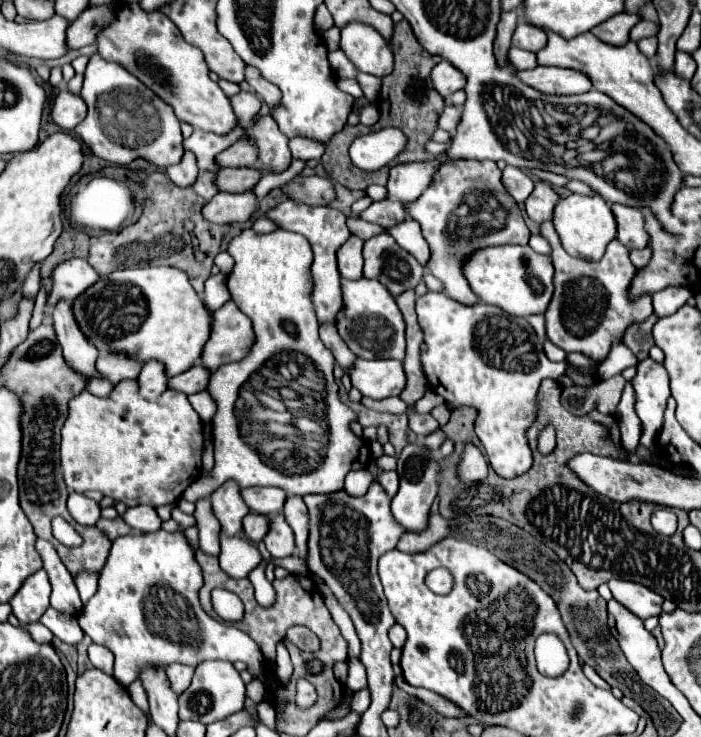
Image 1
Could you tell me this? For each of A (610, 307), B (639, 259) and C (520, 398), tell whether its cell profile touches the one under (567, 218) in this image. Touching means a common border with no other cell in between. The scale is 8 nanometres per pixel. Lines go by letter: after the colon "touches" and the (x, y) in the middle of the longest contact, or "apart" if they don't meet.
A: touches (575, 255)
B: apart
C: apart

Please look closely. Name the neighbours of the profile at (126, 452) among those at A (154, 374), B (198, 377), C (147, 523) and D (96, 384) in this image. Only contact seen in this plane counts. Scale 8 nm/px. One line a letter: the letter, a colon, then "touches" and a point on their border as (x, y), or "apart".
A: touches (145, 397)
B: touches (178, 391)
C: touches (143, 504)
D: touches (99, 395)

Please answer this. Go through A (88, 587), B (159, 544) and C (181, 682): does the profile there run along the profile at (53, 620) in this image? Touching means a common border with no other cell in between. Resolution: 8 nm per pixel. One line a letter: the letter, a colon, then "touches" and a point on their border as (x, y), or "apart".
A: apart
B: touches (80, 626)
C: apart

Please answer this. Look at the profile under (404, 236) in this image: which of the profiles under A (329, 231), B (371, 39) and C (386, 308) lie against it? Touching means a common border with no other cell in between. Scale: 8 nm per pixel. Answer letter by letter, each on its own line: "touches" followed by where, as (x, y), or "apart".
A: apart
B: apart
C: apart

